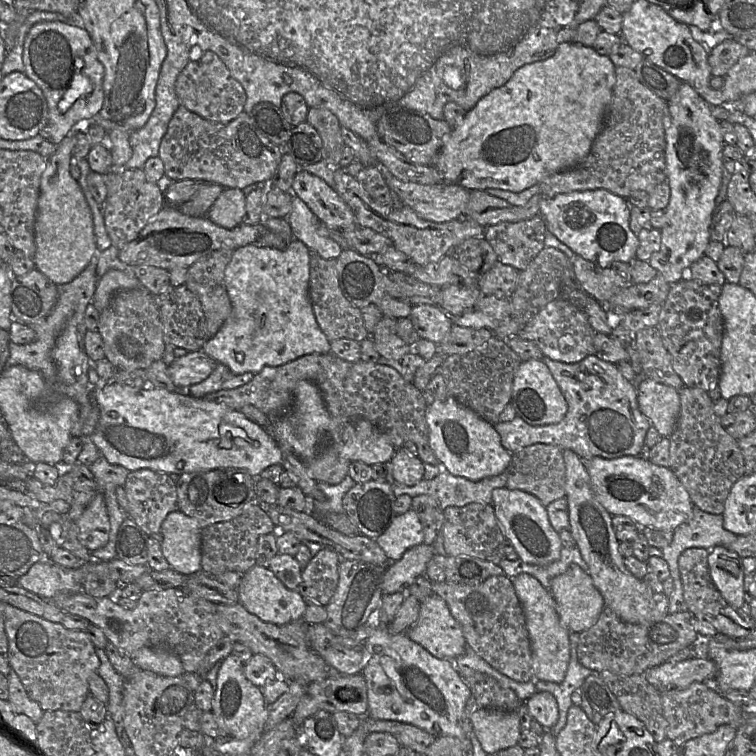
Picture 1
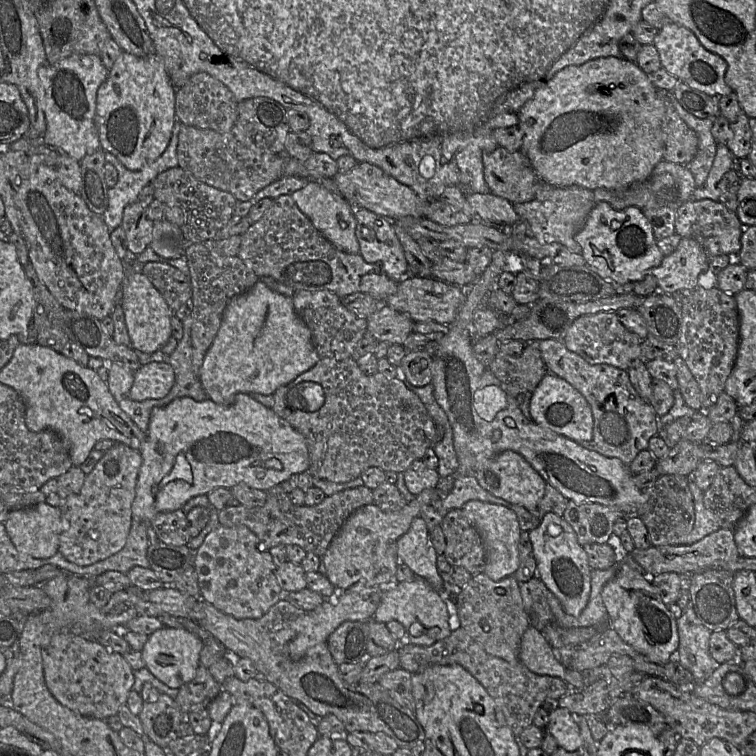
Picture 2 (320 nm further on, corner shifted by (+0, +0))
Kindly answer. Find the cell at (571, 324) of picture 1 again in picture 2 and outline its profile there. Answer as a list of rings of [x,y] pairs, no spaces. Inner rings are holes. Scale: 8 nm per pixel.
[[[598,312],[578,317],[562,338],[568,350],[586,360],[589,364],[609,364],[627,370],[631,362],[641,358],[641,339],[627,330],[618,320],[615,312]]]

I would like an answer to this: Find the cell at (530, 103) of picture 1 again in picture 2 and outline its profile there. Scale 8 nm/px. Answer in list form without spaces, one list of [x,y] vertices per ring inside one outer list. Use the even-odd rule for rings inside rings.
[[[602,57],[585,62],[578,66],[567,66],[557,72],[551,79],[542,79],[540,85],[518,111],[517,127],[522,133],[522,146],[520,152],[529,160],[542,182],[551,186],[569,187],[580,186],[589,190],[604,188],[607,190],[623,190],[630,185],[647,180],[654,167],[663,159],[666,139],[665,99],[636,63],[625,58]]]

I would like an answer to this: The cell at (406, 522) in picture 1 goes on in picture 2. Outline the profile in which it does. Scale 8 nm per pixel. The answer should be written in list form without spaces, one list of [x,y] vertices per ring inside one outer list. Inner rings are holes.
[[[415,517],[409,530],[397,540],[397,564],[406,564],[441,595],[443,580],[436,564],[437,555],[425,521]]]

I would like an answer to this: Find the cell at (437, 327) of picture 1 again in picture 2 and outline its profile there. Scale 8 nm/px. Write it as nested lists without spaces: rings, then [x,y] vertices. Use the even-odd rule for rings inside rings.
[[[381,304],[367,322],[367,331],[379,342],[389,344],[403,345],[414,327],[414,321],[407,314],[385,304]]]

